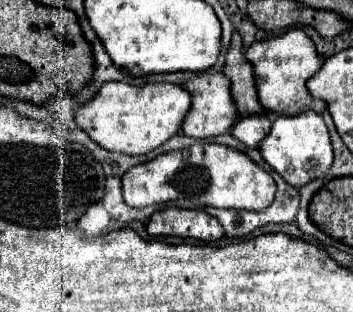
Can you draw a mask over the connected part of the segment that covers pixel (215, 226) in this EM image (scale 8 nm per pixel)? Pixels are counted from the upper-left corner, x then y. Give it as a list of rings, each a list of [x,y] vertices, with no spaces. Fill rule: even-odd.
[[[174,206],[156,210],[150,216],[146,232],[150,236],[182,236],[204,242],[216,242],[224,236],[222,224],[204,210],[184,210]]]

